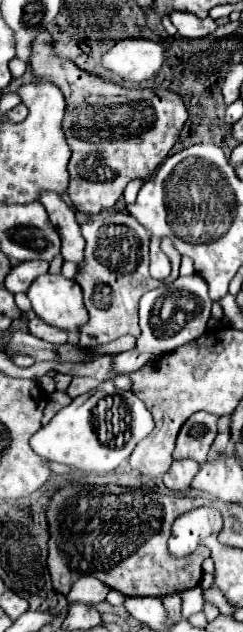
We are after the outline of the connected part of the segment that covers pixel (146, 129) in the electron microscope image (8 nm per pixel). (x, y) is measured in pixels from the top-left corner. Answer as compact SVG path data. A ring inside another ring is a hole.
M41 31L33 41L33 55L31 55L31 69L35 77L47 79L57 85L65 95L65 117L61 129L65 133L65 141L71 147L73 155L69 159L69 199L73 207L87 215L97 215L103 209L113 207L121 197L123 189L131 179L149 179L157 167L167 159L171 147L175 145L183 123L187 121L187 107L181 95L165 89L127 89L113 85L113 81L103 81L101 77L79 69L71 59L57 57L53 49L53 37L49 31Z

